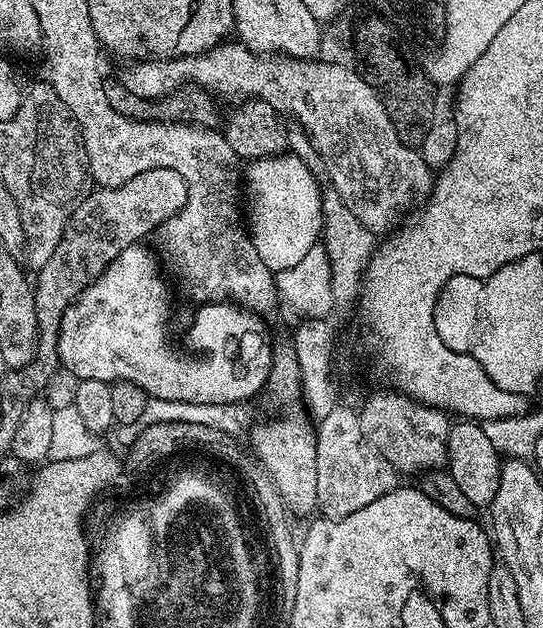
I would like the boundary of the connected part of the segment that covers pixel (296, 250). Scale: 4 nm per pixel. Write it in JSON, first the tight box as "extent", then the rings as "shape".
{"extent":[243,152,325,272],"shape":[[[297,152],[273,154],[270,158],[256,158],[248,163],[243,170],[243,214],[247,219],[249,239],[255,244],[255,252],[267,268],[274,272],[283,268],[292,268],[299,264],[313,246],[318,245],[321,238],[321,227],[325,223],[323,216],[323,189],[317,183],[317,178],[309,174],[309,166]]]}

